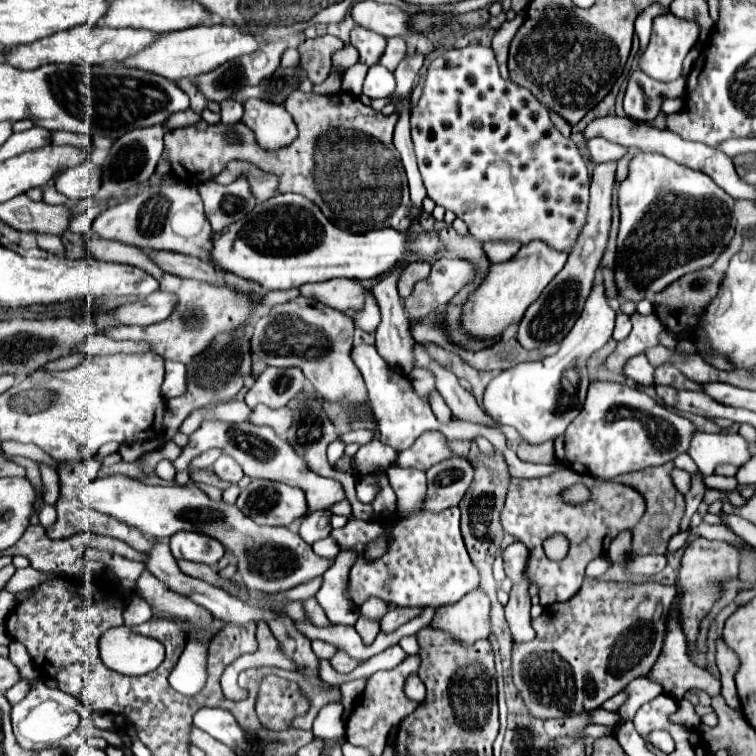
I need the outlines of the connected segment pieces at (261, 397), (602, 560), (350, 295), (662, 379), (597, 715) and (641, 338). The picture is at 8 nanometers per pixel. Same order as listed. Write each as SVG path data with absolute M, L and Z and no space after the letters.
M267 367L255 381L255 385L247 391L245 403L253 409L257 401L265 403L271 409L285 407L299 391L305 387L307 379L299 367Z
M597 557L597 559L593 559L593 561L587 565L585 575L587 575L587 577L599 577L599 575L603 575L603 573L607 571L607 567L609 567L609 559L607 559L607 557Z
M329 279L323 283L305 283L299 287L303 297L313 297L337 311L361 309L365 285L351 279Z
M661 365L655 369L655 385L671 385L671 387L677 387L677 389L701 389L699 383L693 383L691 379L687 379L677 367L673 365Z
M597 709L597 711L591 711L591 715L593 715L593 723L597 723L597 725L611 725L611 727L615 723L617 723L617 727L621 725L621 717L617 713L609 713L605 709Z
M633 313L631 321L633 321L633 329L631 329L629 337L617 343L617 349L611 353L611 357L605 363L605 367L611 373L623 373L623 365L629 357L639 355L649 347L655 347L659 343L657 335L665 329L661 319L655 313L651 313L651 315Z

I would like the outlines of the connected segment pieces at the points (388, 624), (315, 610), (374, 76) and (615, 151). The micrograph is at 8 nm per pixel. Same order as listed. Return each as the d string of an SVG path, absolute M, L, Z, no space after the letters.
M391 607L391 609L387 611L387 615L381 617L379 627L381 627L383 633L391 633L391 631L395 631L399 625L411 621L411 619L417 617L417 615L419 615L419 609L417 609L417 607Z
M315 597L305 599L305 601L303 601L303 609L305 609L305 615L307 615L309 623L313 623L313 625L317 625L317 627L329 627L329 625L333 625L333 623L327 619L325 611L321 609L321 605L317 603Z
M375 65L369 69L369 73L365 77L363 93L371 99L377 99L377 97L387 99L389 95L395 93L395 87L397 87L395 75L391 71L387 71L383 65Z
M601 137L589 139L589 155L595 163L603 163L603 161L619 161L625 155L625 147L609 143Z

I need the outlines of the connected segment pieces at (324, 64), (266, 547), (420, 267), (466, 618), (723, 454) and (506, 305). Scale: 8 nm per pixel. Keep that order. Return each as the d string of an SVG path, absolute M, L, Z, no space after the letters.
M301 35L299 55L301 65L307 71L311 83L323 83L331 73L331 55L343 47L343 41L333 35L323 35L317 39L307 39Z
M109 475L93 479L83 491L81 501L105 515L111 515L127 525L139 527L141 533L165 539L179 531L197 531L217 539L233 557L241 581L251 591L267 595L283 593L299 583L307 583L327 571L331 561L313 553L311 545L287 527L257 525L237 505L229 505L223 499L213 501L199 487L153 487L127 475Z
M419 259L419 261L409 263L405 273L399 279L399 295L401 295L401 299L405 299L409 295L409 291L413 289L413 283L417 283L417 279L425 279L429 275L429 271L431 271L429 261Z
M473 589L457 603L437 607L431 627L439 629L439 631L447 631L461 645L473 645L477 639L485 639L489 635L489 599L487 599L487 595L479 589Z
M705 433L693 435L689 455L705 475L711 475L717 465L745 465L751 459L749 443L737 433Z
M529 243L521 247L509 261L491 265L487 277L479 283L479 287L467 297L461 307L461 329L475 339L495 339L509 325L519 323L527 307L541 295L547 283L561 271L567 255L561 251L553 251L543 243Z

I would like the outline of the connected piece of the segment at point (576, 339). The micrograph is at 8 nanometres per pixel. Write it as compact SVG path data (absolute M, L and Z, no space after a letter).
M597 271L585 309L573 329L561 341L561 349L543 361L519 363L493 377L483 393L483 409L495 421L515 427L527 443L539 445L545 441L555 441L557 435L565 433L567 425L583 407L589 387L587 359L611 339L615 315L617 313L609 307L605 297L603 275Z

